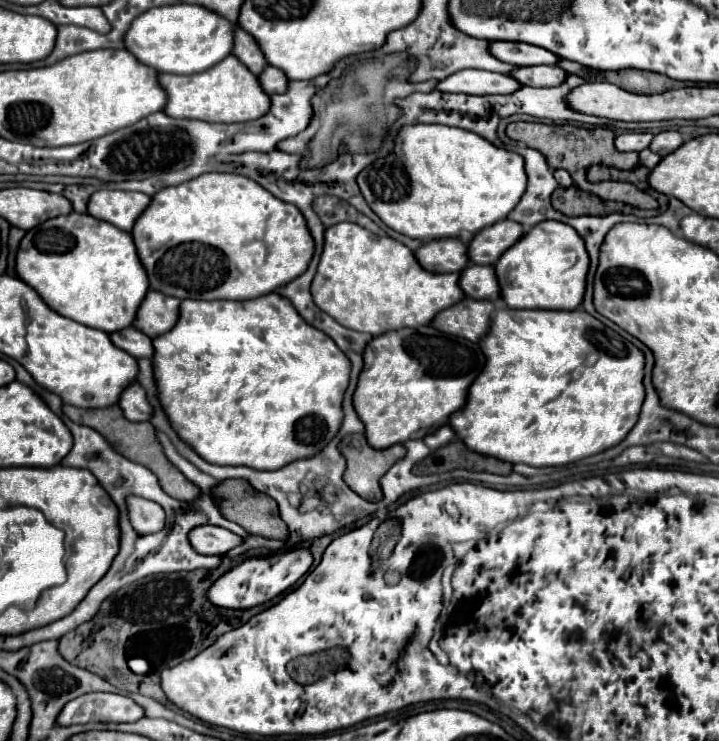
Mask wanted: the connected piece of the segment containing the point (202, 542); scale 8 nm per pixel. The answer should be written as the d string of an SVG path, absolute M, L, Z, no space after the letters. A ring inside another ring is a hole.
M202 525L190 533L190 543L202 555L226 555L230 549L242 545L244 539L222 527Z

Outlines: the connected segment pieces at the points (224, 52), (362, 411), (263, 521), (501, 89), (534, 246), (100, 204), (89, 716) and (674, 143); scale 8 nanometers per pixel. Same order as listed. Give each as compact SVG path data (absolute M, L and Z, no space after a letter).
M176 3L154 7L136 17L124 37L124 43L138 61L154 67L160 73L194 75L214 67L224 57L232 55L236 27L236 23L226 21L226 17L220 17L202 5Z
M432 327L396 329L380 337L374 337L364 351L364 367L354 393L354 409L366 425L366 437L374 449L388 449L396 443L410 439L424 439L442 425L450 423L450 415L466 405L468 389L486 365L486 355L478 343L460 337L442 337Z
M244 479L222 481L216 487L216 497L218 497L218 503L222 507L224 517L238 523L240 527L244 527L250 535L260 535L266 539L280 539L280 541L286 541L290 537L286 523L280 519L276 501L272 497L268 497L266 493L256 491L248 481L244 481Z
M464 69L454 73L452 77L446 77L436 85L438 91L446 93L458 93L458 91L474 91L476 95L506 95L522 89L518 81L510 75L492 73L492 71L476 71L476 69Z
M542 221L534 225L496 263L496 277L502 287L502 301L514 309L566 309L582 305L590 257L582 237L566 223Z
M96 191L88 201L88 213L96 219L108 221L118 229L132 231L136 219L150 205L150 197L132 191Z
M86 693L70 701L58 715L58 725L76 725L88 721L132 723L144 717L144 709L130 697L116 693Z
M662 131L662 133L658 133L658 135L652 139L650 149L652 149L654 153L658 153L660 157L666 157L666 155L670 155L672 151L676 151L682 143L684 143L684 141L682 141L682 137L680 137L678 131Z

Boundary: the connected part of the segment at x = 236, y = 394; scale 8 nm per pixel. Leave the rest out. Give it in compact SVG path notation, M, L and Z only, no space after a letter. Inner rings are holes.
M270 293L266 297L258 297L252 301L186 299L182 301L178 325L174 325L170 333L156 337L154 349L156 349L154 377L158 385L160 403L168 419L172 421L172 427L176 429L176 433L184 441L188 441L188 445L196 449L196 453L206 461L212 461L216 465L246 465L246 467L254 467L262 471L274 471L274 469L286 467L290 461L298 461L298 459L306 459L306 457L314 457L322 453L322 447L326 447L326 443L336 439L340 431L342 415L344 415L342 397L350 379L350 363L346 361L346 355L338 349L338 345L330 341L330 337L326 337L318 329L312 329L312 325L306 325L306 321L298 317L298 311L294 309L294 305L290 305L286 297L278 297L278 293Z

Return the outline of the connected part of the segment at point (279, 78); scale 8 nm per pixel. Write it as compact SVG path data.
M272 65L266 67L258 79L260 79L262 89L264 89L268 95L284 93L284 91L288 89L288 77L282 75L278 67L272 67Z

